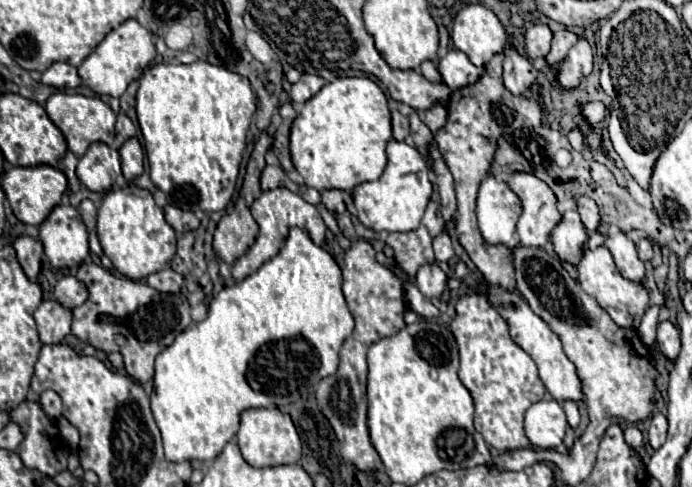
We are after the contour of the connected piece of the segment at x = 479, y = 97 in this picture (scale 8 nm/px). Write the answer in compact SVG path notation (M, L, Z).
M496 54L488 64L484 74L474 82L472 86L458 88L450 94L448 100L448 122L444 128L440 128L434 136L456 184L456 198L458 198L458 210L454 216L454 234L458 242L468 252L470 260L476 264L476 268L484 274L484 278L492 284L500 284L508 290L516 290L514 284L514 272L512 272L512 258L504 244L488 246L478 230L476 222L476 194L480 188L480 182L490 174L492 158L496 154L496 142L514 130L520 128L532 128L542 124L544 120L544 108L540 102L532 98L514 96L510 90L504 90L502 84L502 54Z

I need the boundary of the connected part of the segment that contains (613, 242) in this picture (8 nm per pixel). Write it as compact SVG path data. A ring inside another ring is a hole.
M624 232L606 236L604 246L608 246L608 250L612 252L614 262L624 278L634 280L634 282L644 278L644 264L640 262L640 258L636 254L636 244Z

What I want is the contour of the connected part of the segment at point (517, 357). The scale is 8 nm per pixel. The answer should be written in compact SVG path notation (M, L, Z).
M470 294L458 300L452 332L460 350L458 378L470 390L476 406L476 430L500 452L528 448L530 442L524 434L524 414L534 402L540 402L546 396L534 360L512 342L504 318L480 294Z

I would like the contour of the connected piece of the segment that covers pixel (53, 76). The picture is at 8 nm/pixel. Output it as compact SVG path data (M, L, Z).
M54 62L44 74L42 84L54 86L54 88L78 88L82 84L82 78L78 74L78 68L68 62Z

